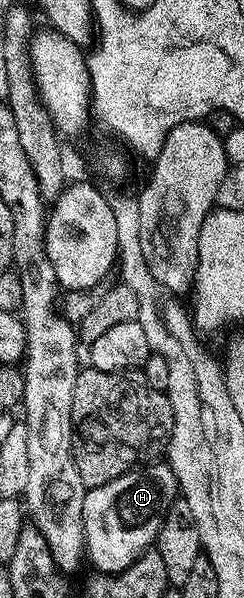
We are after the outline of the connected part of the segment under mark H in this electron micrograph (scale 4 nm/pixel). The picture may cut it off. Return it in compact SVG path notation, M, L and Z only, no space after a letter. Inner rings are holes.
M146 463L112 479L112 483L87 488L82 522L89 564L91 561L102 575L125 571L157 542L166 512L179 493L176 475L166 463Z

